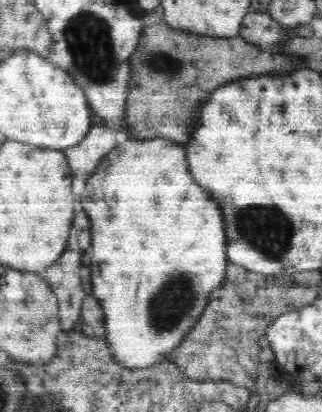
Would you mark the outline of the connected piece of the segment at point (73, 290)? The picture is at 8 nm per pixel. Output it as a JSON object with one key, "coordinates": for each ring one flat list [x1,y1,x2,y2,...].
{"coordinates":[[69,247,57,264,44,269,43,278,54,293,58,304,59,321,64,332,80,322,81,303,85,299,80,280,80,257]]}

